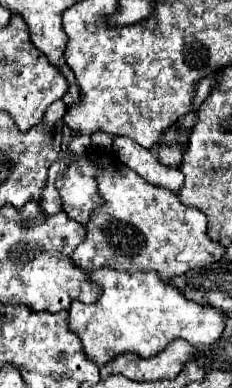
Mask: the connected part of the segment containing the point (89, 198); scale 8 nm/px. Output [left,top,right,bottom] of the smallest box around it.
[56,156,102,226]

